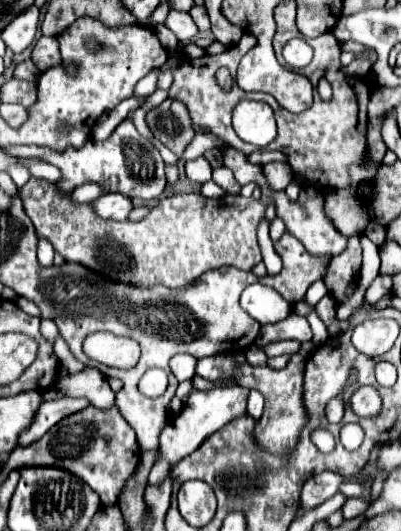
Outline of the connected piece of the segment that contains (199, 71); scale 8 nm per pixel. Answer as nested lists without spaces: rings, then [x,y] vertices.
[[[243,34],[243,38],[227,48],[223,54],[215,54],[215,56],[201,56],[201,58],[181,58],[179,64],[173,68],[173,86],[169,88],[169,98],[179,98],[187,104],[189,108],[189,114],[191,114],[191,120],[193,120],[193,126],[197,132],[213,132],[217,134],[219,138],[225,140],[225,144],[231,144],[231,146],[237,146],[241,148],[241,144],[245,144],[243,140],[237,138],[233,126],[231,126],[231,110],[233,106],[243,98],[243,90],[233,82],[233,86],[229,90],[221,88],[215,74],[219,68],[227,68],[231,76],[235,76],[235,70],[239,66],[239,60],[243,58],[243,54],[249,50],[249,44],[255,44],[257,38],[251,36],[251,34]]]

